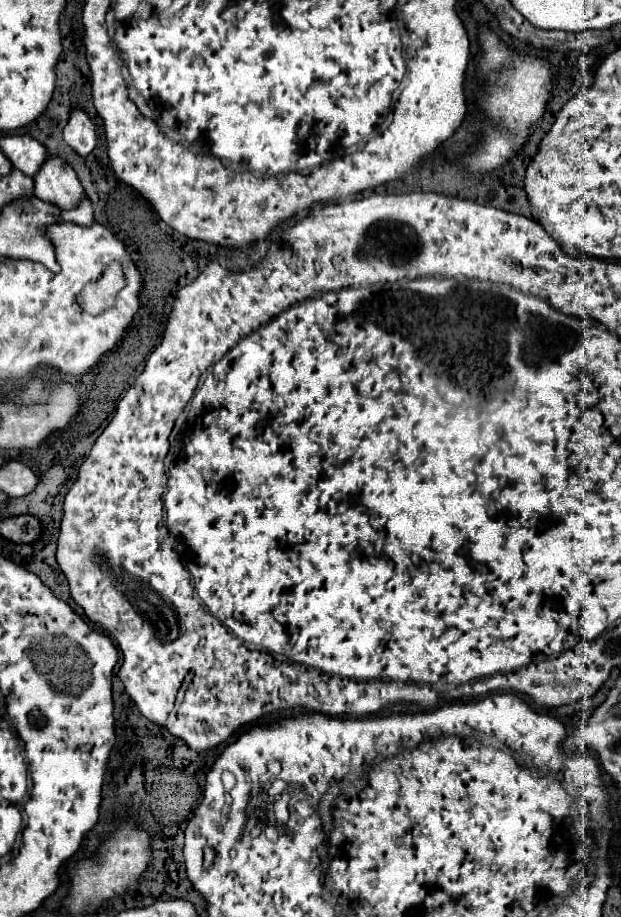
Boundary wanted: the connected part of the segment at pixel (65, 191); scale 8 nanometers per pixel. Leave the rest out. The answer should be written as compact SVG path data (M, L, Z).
M49 157L33 181L35 197L59 207L61 211L79 207L79 203L85 199L83 185L79 183L75 171L59 157Z

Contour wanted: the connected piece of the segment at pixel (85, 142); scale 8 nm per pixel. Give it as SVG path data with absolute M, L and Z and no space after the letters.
M79 111L79 113L71 113L67 127L63 129L63 137L65 143L77 153L77 155L89 155L97 143L95 137L95 125L91 123L91 119Z

